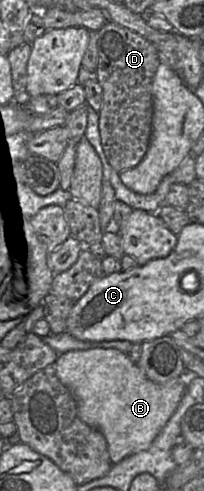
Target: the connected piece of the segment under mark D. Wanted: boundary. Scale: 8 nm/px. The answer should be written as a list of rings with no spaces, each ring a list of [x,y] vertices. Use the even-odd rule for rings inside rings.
[[[110,21],[106,22],[97,34],[98,66],[95,72],[96,80],[103,89],[99,132],[108,163],[120,173],[138,165],[148,150],[154,115],[153,80],[161,61],[156,45],[127,27]]]

